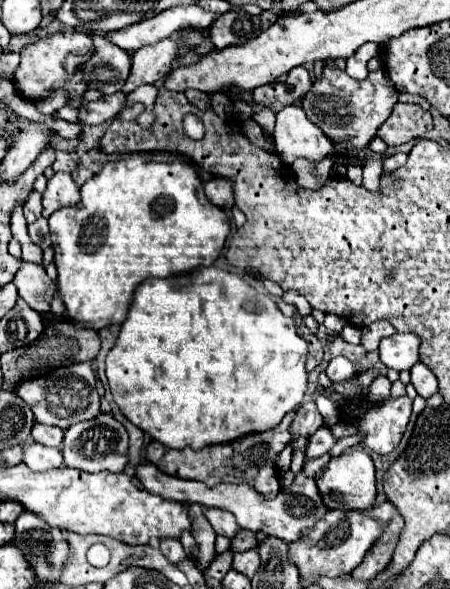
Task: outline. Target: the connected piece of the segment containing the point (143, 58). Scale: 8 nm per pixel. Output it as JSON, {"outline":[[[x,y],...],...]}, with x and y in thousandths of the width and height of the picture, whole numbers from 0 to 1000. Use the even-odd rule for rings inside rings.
{"outline":[[[384,65],[353,68],[349,75],[318,78],[296,88],[291,126],[273,146],[273,156],[296,156],[313,143],[344,143],[380,122],[384,102],[398,92],[398,71]]]}

